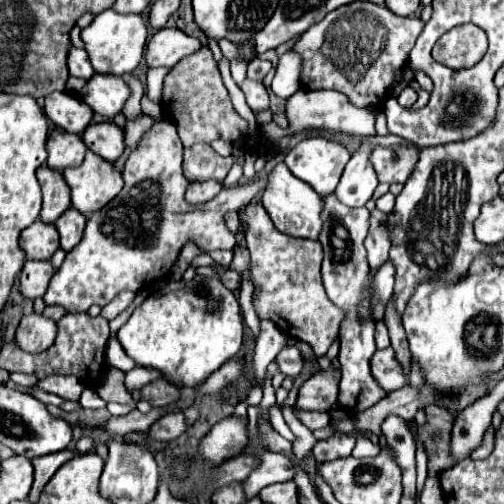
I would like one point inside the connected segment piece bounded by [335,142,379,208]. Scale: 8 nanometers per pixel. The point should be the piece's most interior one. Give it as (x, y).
(358, 181)

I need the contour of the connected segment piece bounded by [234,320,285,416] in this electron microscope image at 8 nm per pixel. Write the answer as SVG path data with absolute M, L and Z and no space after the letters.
M261 320L261 330L255 340L255 350L251 354L251 366L255 372L255 386L243 402L238 402L234 414L237 416L247 416L247 409L250 404L259 404L261 402L261 382L265 378L265 368L269 362L285 348L285 336L271 324L271 320Z

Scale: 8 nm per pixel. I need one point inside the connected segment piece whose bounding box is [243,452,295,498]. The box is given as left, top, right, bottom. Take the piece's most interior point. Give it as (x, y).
(274, 468)

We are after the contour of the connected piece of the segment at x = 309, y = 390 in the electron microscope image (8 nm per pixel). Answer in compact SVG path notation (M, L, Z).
M329 366L313 374L299 390L297 408L303 410L331 410L339 394L339 370Z

